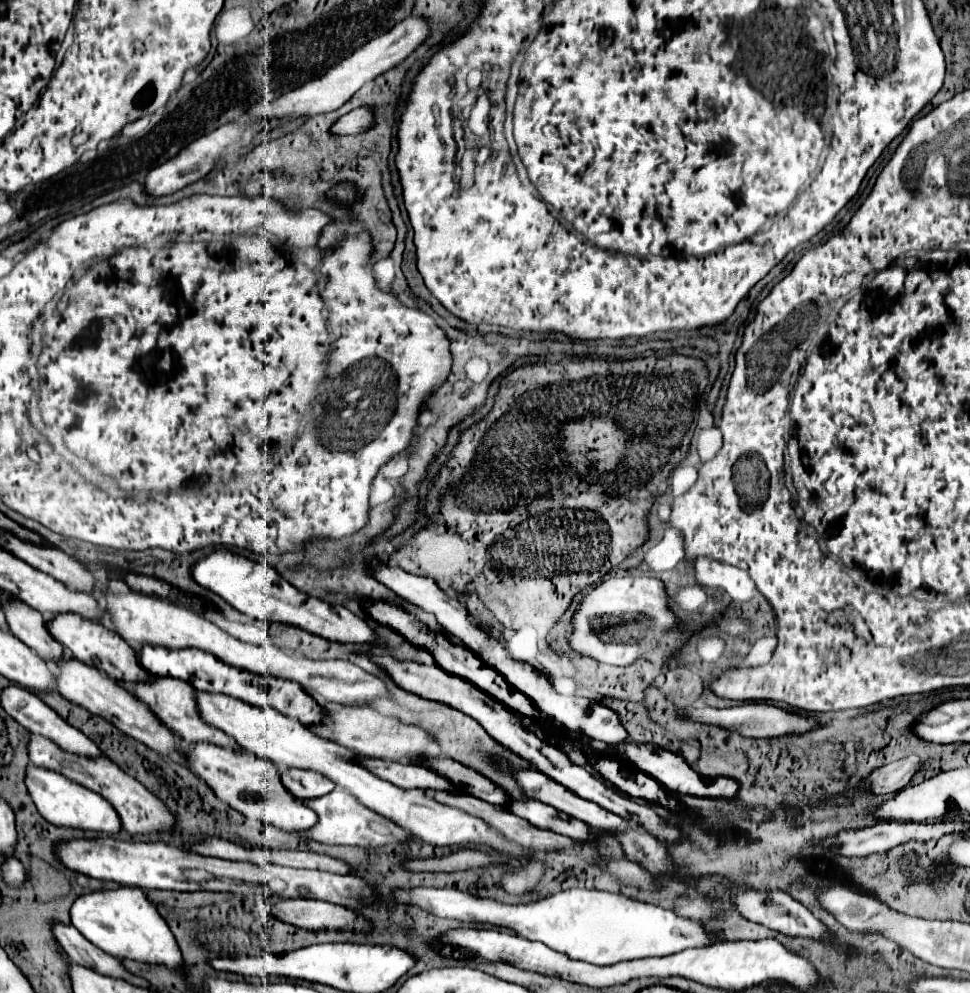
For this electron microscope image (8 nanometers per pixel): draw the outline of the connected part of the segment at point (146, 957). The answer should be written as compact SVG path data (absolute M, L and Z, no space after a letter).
M120 887L112 891L96 891L90 895L82 895L74 901L70 909L70 919L88 941L118 959L132 959L148 965L164 965L182 977L186 975L182 953L168 923L160 917L156 907L146 899L144 891L138 887Z

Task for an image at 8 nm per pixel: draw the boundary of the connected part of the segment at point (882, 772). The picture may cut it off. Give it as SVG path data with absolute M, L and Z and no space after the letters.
M910 755L906 759L900 759L900 761L894 761L890 765L884 765L880 769L876 769L870 777L868 777L868 783L870 785L870 791L874 795L888 795L888 793L894 793L902 787L906 787L914 775L918 773L920 769L920 759L916 755Z

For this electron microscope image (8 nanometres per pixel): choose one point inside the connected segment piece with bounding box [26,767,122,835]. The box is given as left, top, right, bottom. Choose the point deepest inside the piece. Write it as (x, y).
(63, 803)

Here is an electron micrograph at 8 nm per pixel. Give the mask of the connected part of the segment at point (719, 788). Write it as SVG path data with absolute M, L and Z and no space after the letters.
M626 743L626 745L620 745L618 749L616 747L608 749L608 753L620 757L622 761L626 761L626 763L638 767L640 771L644 771L646 775L654 777L660 785L664 785L672 793L686 793L686 795L696 795L696 797L714 797L714 799L728 799L728 801L736 801L738 799L738 787L740 785L734 779L726 779L726 777L708 779L708 777L702 777L694 769L690 769L688 763L680 755L664 751L664 749L656 747L656 745Z

